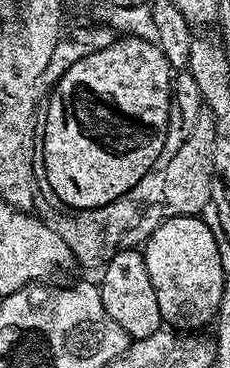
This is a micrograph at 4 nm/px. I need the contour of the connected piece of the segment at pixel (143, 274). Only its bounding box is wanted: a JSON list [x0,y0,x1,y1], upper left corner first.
[100,246,164,341]

